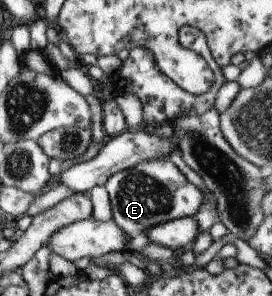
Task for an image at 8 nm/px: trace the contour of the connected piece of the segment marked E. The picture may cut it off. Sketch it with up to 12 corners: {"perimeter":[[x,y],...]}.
{"perimeter":[[171,160],[106,181],[130,239],[195,216],[205,196]]}

